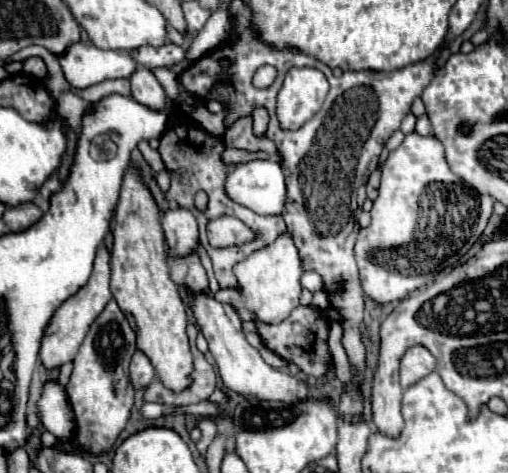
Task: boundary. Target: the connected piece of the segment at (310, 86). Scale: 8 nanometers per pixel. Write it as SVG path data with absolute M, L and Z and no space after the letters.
M292 68L278 94L278 122L282 130L298 130L310 120L328 92L328 80L316 68Z

